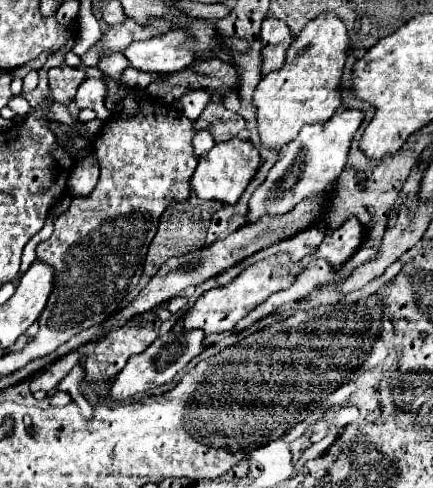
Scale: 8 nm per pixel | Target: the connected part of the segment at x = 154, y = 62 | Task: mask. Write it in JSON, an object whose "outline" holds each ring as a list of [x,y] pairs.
{"outline":[[[177,28],[163,36],[149,38],[145,42],[133,42],[123,50],[123,54],[129,60],[129,64],[137,70],[171,74],[195,62],[197,54],[185,48],[185,44],[193,40],[195,38],[191,38],[191,34]]]}

